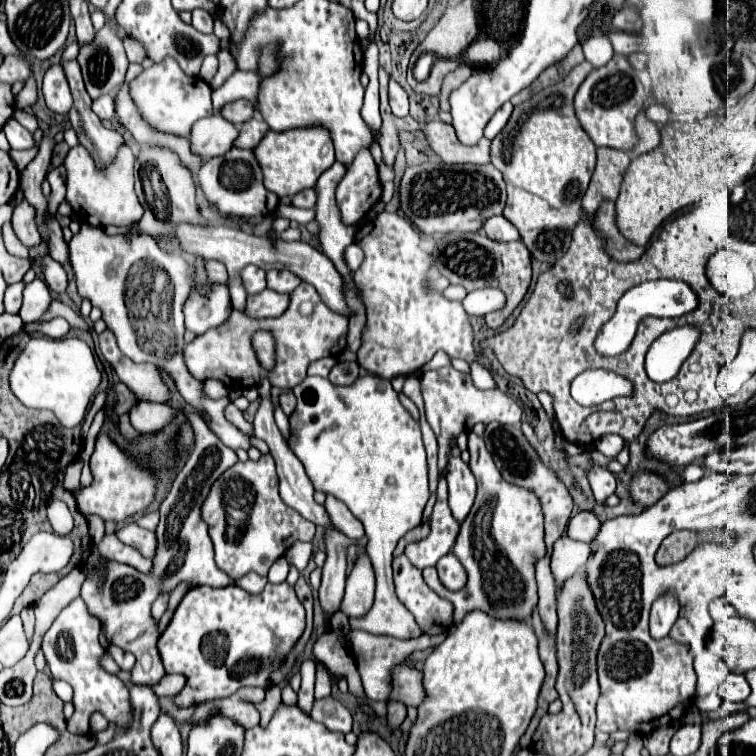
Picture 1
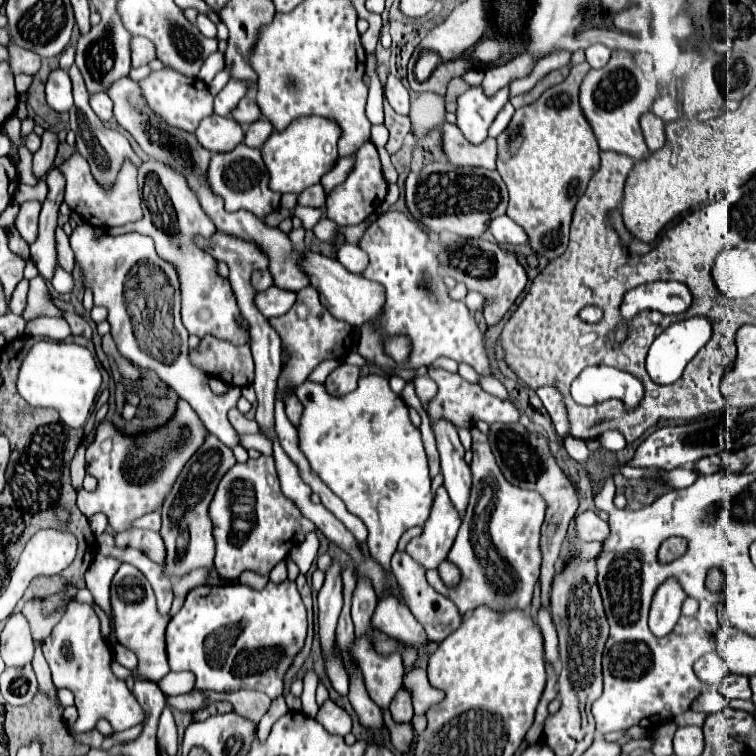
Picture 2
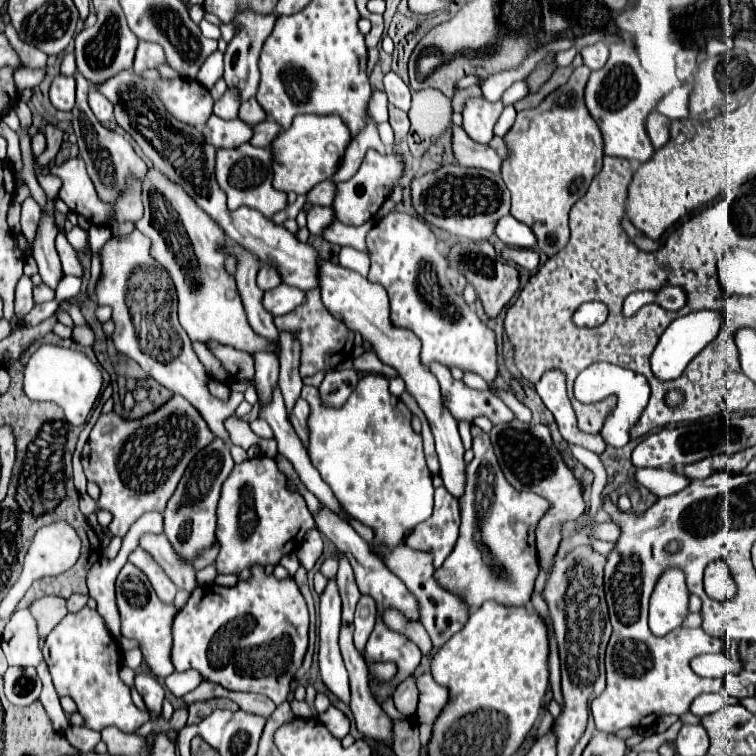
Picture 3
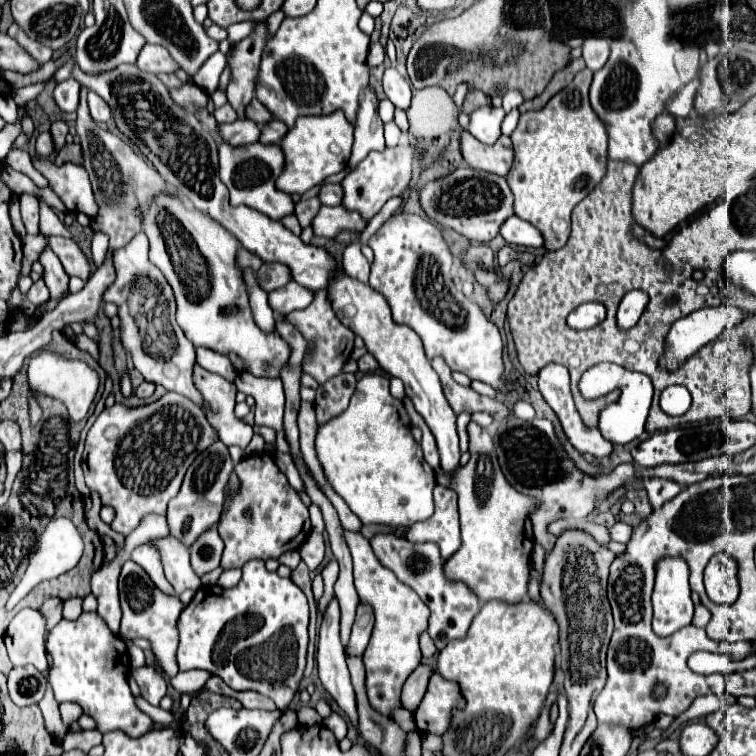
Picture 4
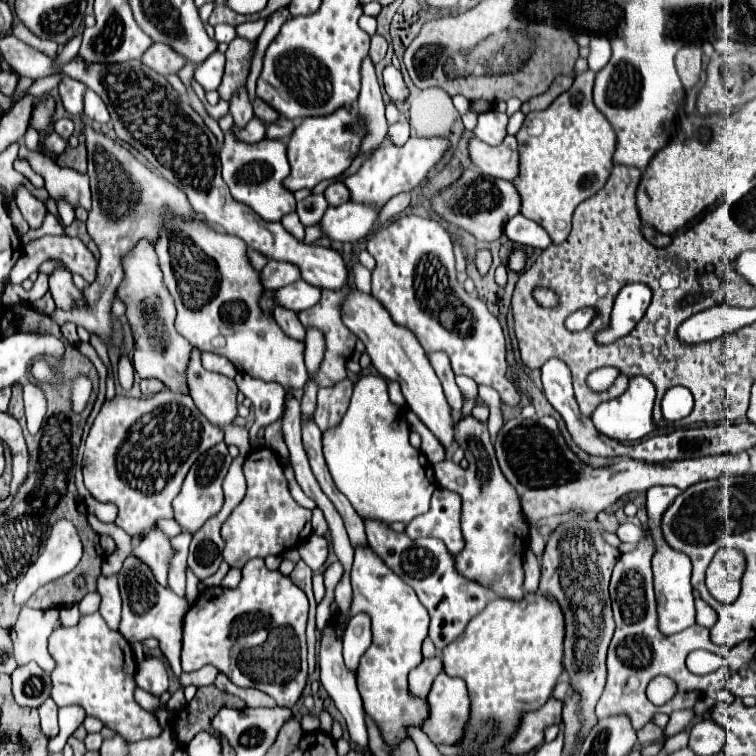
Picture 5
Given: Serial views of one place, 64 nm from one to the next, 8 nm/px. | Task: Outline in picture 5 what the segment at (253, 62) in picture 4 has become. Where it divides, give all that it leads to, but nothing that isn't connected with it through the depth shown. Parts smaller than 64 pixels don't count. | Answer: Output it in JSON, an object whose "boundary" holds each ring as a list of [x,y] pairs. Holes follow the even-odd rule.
{"boundary":[[[240,86],[236,90],[236,94],[230,98],[230,114],[234,116],[236,126],[242,126],[242,124],[246,124],[248,120],[254,118],[252,116],[252,104],[250,104],[246,86]]]}

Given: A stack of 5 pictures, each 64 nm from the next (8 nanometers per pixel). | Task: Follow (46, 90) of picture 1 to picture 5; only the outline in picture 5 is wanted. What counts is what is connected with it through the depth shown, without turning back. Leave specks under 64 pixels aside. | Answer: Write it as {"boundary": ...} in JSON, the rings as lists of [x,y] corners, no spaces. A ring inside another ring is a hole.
{"boundary":[[[64,78],[58,86],[58,94],[60,94],[60,100],[62,100],[62,106],[66,108],[66,112],[70,114],[82,114],[82,108],[84,108],[84,92],[86,92],[86,86],[74,78]]]}

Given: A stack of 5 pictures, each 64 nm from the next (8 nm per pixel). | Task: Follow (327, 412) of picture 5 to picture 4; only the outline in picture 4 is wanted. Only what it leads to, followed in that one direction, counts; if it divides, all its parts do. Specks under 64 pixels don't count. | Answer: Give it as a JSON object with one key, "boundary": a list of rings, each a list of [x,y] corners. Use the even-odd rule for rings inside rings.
{"boundary":[[[338,374],[332,380],[326,380],[318,390],[316,390],[316,416],[318,422],[322,424],[324,420],[330,420],[332,416],[340,414],[346,410],[350,396],[356,388],[356,376],[354,374]]]}

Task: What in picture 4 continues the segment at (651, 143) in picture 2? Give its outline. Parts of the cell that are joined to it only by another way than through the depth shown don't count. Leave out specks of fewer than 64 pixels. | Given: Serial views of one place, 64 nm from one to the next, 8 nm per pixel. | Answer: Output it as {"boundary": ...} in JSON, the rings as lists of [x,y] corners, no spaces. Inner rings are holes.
{"boundary":[[[660,114],[652,122],[652,134],[656,140],[660,140],[660,146],[664,146],[672,134],[674,134],[674,118],[670,114]]]}

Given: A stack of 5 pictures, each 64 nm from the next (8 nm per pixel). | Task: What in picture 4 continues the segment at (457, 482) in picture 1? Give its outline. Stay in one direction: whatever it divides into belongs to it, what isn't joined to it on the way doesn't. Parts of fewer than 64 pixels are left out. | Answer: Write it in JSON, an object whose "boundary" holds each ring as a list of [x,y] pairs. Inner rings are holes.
{"boundary":[[[338,272],[332,276],[332,280],[326,286],[328,292],[328,302],[332,310],[336,312],[338,320],[348,326],[356,336],[360,336],[368,348],[368,352],[378,360],[378,364],[390,374],[396,376],[404,382],[406,386],[406,396],[412,398],[416,410],[424,416],[428,428],[432,430],[438,452],[440,452],[440,466],[442,470],[452,476],[454,470],[460,466],[460,446],[458,446],[458,432],[456,432],[456,414],[452,408],[448,408],[448,402],[444,400],[442,386],[438,382],[436,372],[430,366],[430,360],[424,356],[422,340],[420,336],[408,328],[408,326],[398,326],[392,320],[390,306],[384,300],[384,296],[374,290],[370,284],[364,284],[346,272]]]}

